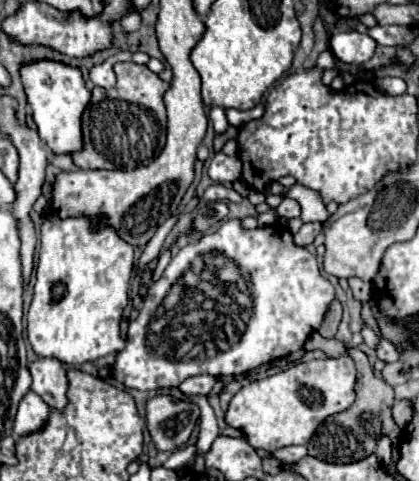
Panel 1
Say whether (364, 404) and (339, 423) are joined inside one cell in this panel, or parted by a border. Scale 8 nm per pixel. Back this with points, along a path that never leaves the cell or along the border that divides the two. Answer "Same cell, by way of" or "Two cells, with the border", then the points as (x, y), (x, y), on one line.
Same cell, by way of (351, 415)

